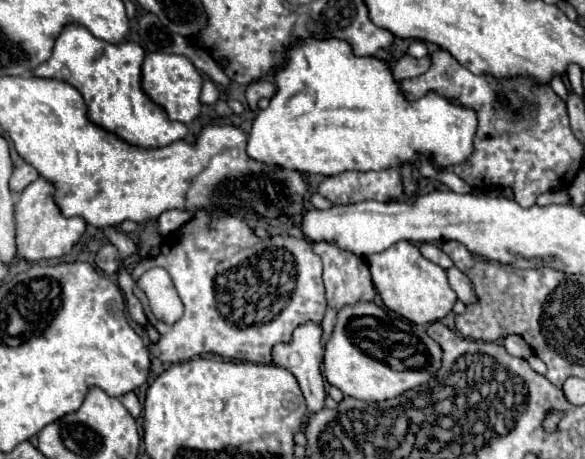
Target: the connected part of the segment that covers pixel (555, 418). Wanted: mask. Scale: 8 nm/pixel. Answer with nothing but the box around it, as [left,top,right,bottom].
[544,411,562,433]

